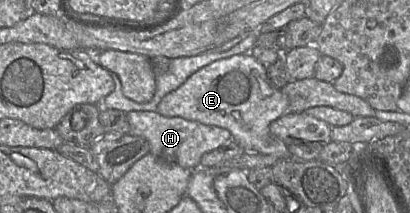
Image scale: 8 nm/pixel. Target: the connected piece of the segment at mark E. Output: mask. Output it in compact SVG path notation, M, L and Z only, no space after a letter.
M238 54L214 61L192 74L179 88L165 95L156 111L165 117L181 117L227 129L232 138L245 149L245 152L269 154L279 159L290 159L287 145L272 135L269 130L273 121L289 111L289 101L281 89L270 84L266 71L267 67L249 54Z

